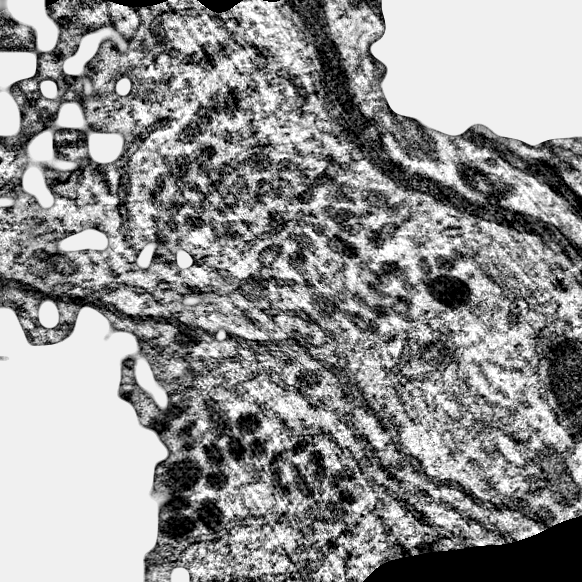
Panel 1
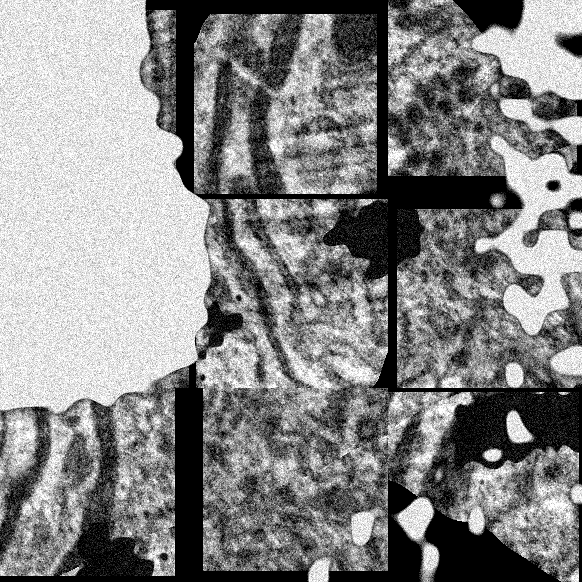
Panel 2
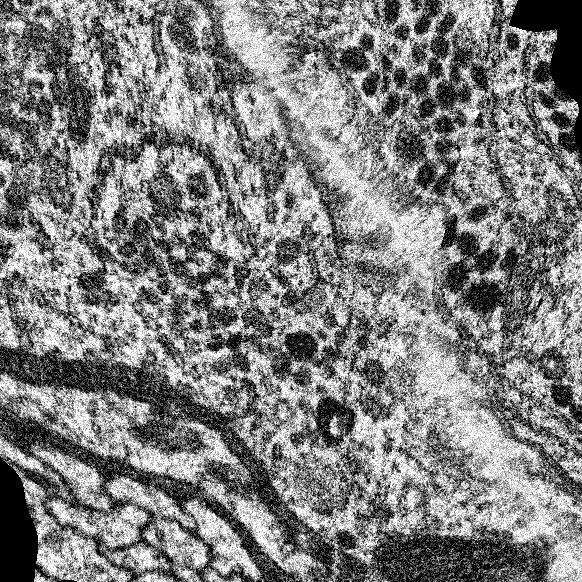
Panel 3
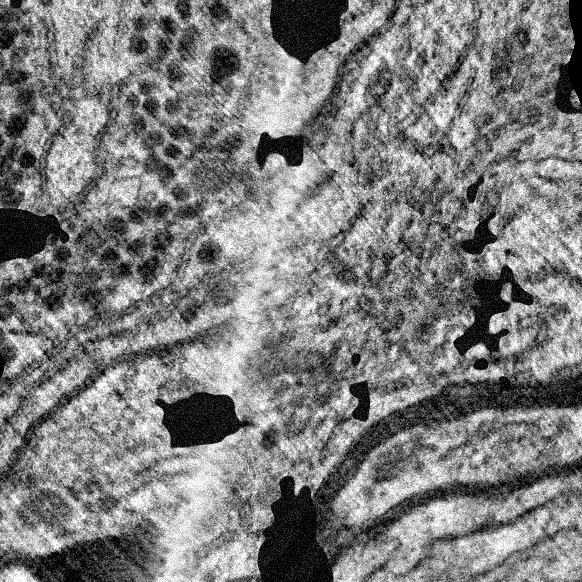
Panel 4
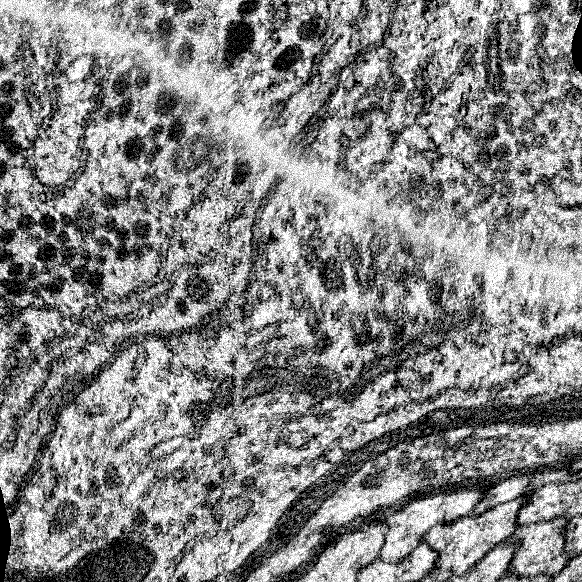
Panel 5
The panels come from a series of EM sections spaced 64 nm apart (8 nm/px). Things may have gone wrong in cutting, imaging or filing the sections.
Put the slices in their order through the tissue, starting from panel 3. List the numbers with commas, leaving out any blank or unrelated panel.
3, 1, 2, 4, 5

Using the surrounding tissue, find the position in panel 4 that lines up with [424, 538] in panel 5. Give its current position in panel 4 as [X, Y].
[450, 543]

